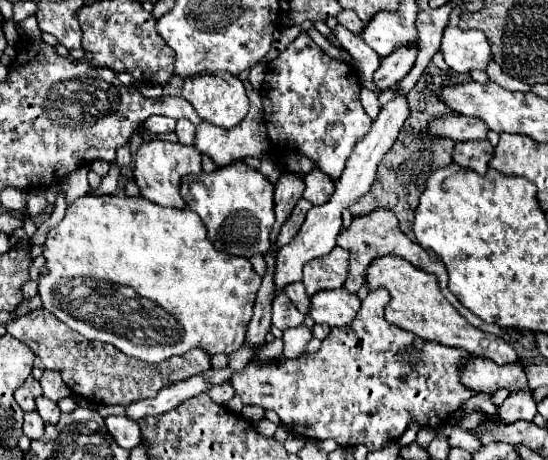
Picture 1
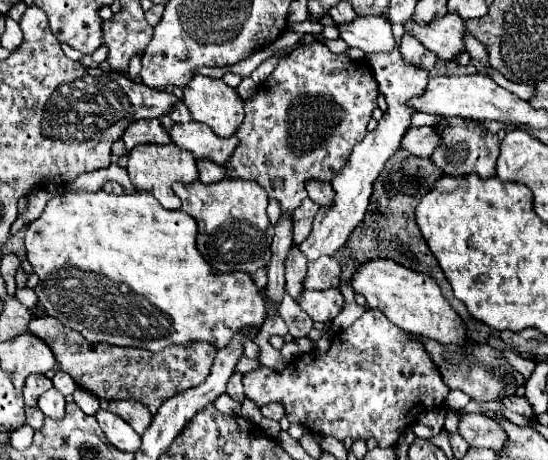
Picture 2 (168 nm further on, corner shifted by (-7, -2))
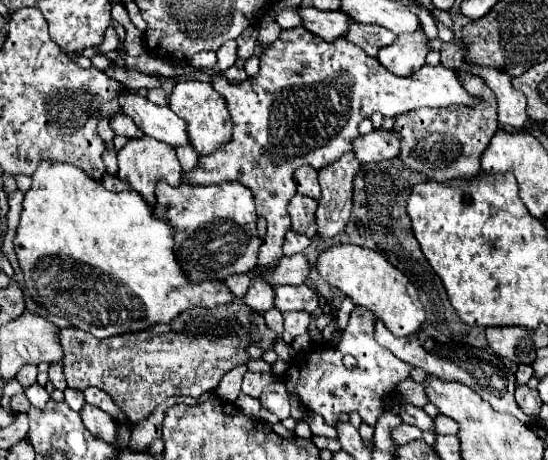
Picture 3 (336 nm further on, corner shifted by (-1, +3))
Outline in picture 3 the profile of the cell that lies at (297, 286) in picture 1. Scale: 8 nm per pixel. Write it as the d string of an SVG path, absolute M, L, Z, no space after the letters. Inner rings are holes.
M288 231L284 237L284 255L294 255L294 253L302 253L302 249L306 249L310 245L310 239L302 233L296 231Z

